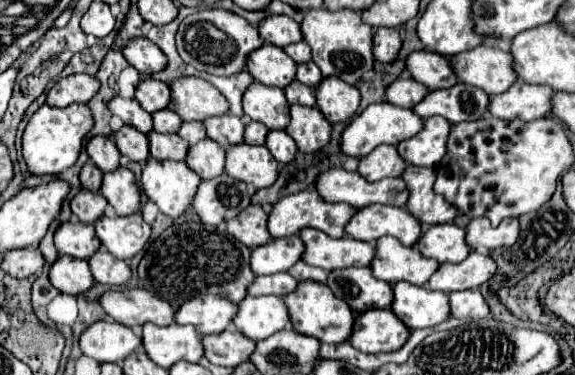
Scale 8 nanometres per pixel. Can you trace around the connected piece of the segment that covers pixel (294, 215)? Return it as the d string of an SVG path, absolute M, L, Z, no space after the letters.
M303 190L303 192L297 192L297 194L285 196L277 204L273 204L273 208L269 212L267 226L269 226L269 234L273 238L293 236L305 226L317 228L317 230L329 234L331 238L343 238L345 236L343 228L349 222L349 216L353 216L353 210L355 208L349 208L349 204L329 204L329 202L321 200L315 190Z

